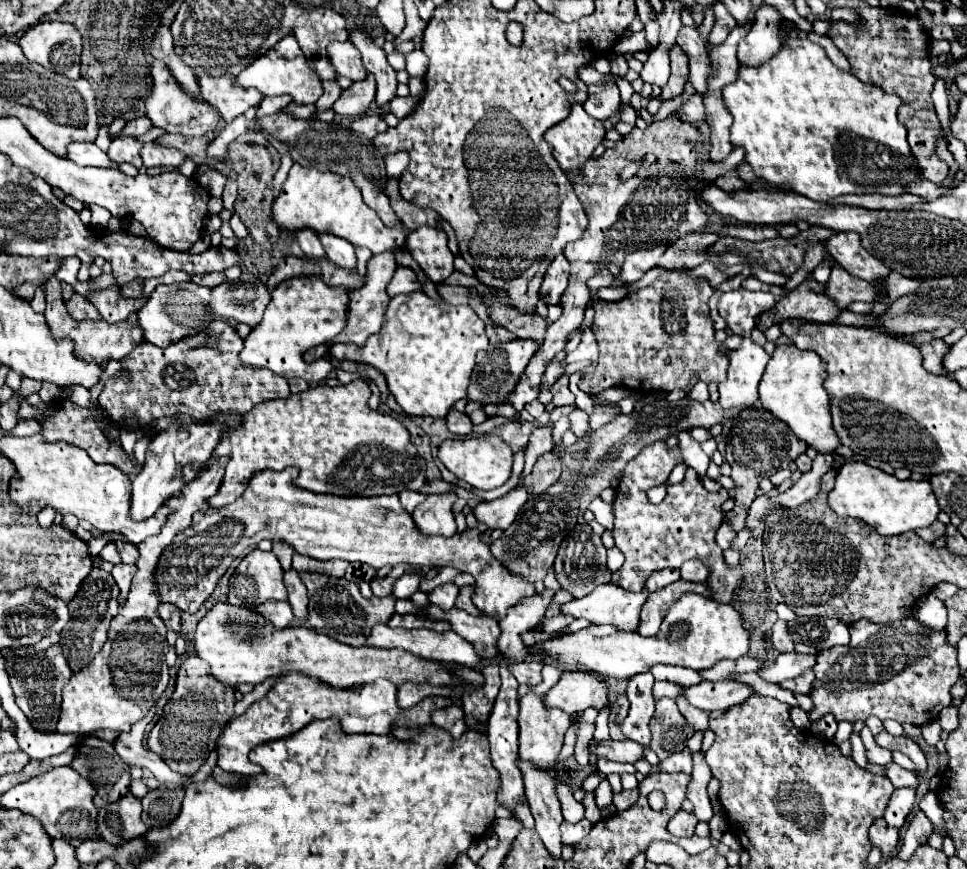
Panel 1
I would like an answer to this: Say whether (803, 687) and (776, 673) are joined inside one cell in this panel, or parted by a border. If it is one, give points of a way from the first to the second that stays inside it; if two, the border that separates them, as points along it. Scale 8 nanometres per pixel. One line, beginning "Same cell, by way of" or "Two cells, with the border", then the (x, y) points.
Two cells, with the border (782, 685), (785, 681), (797, 678), (799, 675), (802, 675), (805, 671), (808, 671), (809, 669), (813, 670)

